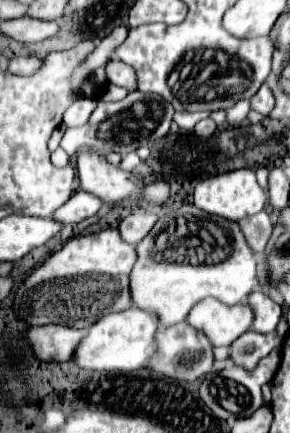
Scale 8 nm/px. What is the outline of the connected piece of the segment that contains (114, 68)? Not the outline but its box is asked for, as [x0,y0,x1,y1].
[105,60,137,90]

